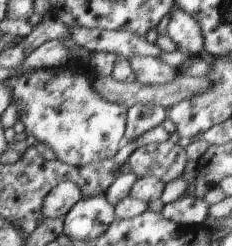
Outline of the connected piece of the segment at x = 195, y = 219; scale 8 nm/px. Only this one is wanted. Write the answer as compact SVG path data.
M191 192L184 194L172 203L167 203L160 210L166 221L182 227L200 225L207 218L209 205L200 198L195 198Z

